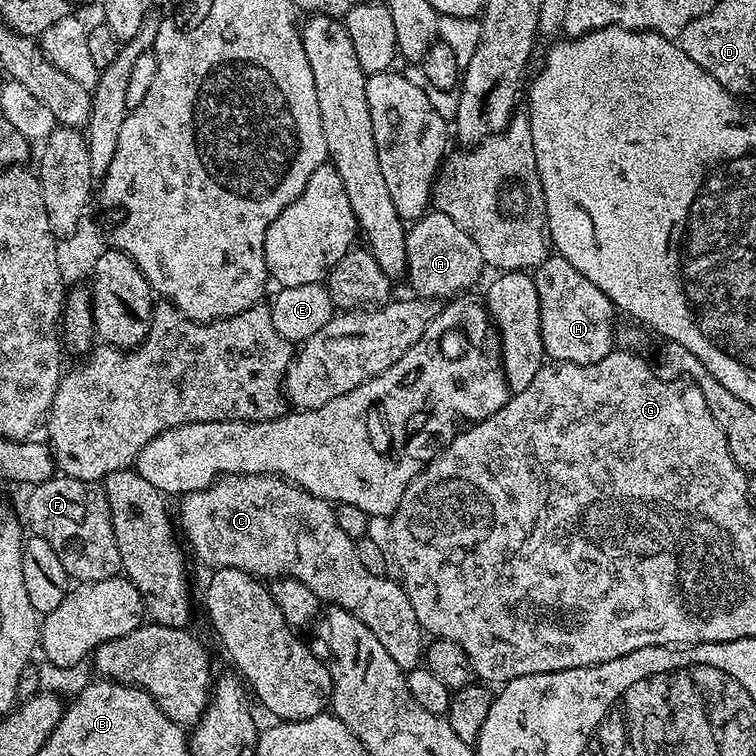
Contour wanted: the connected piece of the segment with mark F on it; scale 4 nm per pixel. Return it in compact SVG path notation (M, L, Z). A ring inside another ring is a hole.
M56 474L52 479L35 485L29 492L32 493L24 504L24 512L28 515L27 527L32 527L31 535L50 542L62 566L66 566L68 577L81 584L89 584L121 575L110 502L106 502L106 494L99 483Z

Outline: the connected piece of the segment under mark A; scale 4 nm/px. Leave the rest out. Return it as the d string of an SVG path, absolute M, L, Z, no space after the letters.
M428 210L422 217L411 221L406 231L406 281L413 288L417 297L425 300L443 301L445 298L456 298L464 292L480 276L480 271L485 271L486 265L483 260L482 251L461 226L447 217L446 214L435 210Z

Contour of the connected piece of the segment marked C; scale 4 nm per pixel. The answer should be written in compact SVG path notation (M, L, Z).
M221 476L216 483L209 488L203 488L197 492L190 492L187 496L179 501L180 504L180 520L178 522L184 526L182 528L183 537L192 546L192 552L204 564L209 564L209 569L233 568L234 570L242 570L246 574L257 578L277 578L289 576L302 582L303 586L308 586L310 590L317 595L320 601L325 605L345 608L350 614L354 614L354 618L358 618L362 622L366 622L366 626L370 626L370 630L374 630L374 638L378 638L378 642L382 642L382 646L386 646L386 654L390 654L390 658L394 658L394 662L398 662L398 666L402 669L419 668L422 664L422 657L426 651L426 640L422 635L422 629L418 618L414 614L414 606L410 606L410 598L406 598L403 587L395 579L389 579L387 575L375 576L370 574L370 570L362 567L362 562L358 562L358 554L356 553L356 541L346 538L346 533L338 527L336 521L336 509L331 503L322 498L318 498L314 494L300 489L297 484L293 484L291 480L282 476Z

